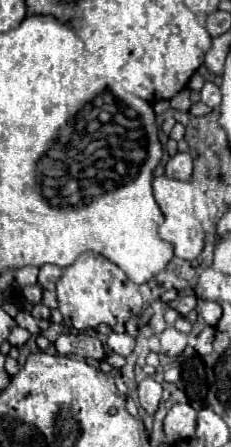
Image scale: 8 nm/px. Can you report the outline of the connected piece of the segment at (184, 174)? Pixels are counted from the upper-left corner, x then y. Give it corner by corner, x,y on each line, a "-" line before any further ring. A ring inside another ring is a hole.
177,152
175,156
171,156
171,160
165,166
165,174
177,180
189,180
191,172
193,172
193,160
185,152

